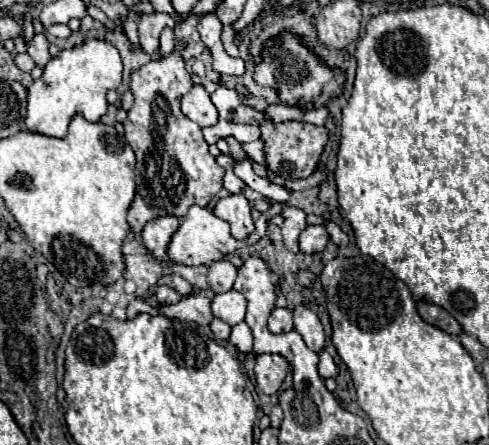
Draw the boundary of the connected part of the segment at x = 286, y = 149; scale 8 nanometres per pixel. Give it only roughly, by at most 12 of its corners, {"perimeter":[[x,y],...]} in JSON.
{"perimeter":[[306,122],[260,124],[268,168],[308,178],[328,130]]}

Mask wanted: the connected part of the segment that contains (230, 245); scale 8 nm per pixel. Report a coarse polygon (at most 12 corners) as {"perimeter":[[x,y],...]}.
{"perimeter":[[271,205],[255,231],[236,241],[210,208],[192,206],[168,244],[168,258],[210,266],[266,235]]}

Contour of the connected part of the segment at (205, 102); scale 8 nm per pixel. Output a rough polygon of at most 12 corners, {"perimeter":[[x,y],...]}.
{"perimeter":[[202,86],[182,96],[182,112],[200,128],[218,122]]}

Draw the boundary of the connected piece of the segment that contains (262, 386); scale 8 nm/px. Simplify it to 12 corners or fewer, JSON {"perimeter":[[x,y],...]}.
{"perimeter":[[258,354],[258,390],[276,394],[290,366],[280,354]]}

